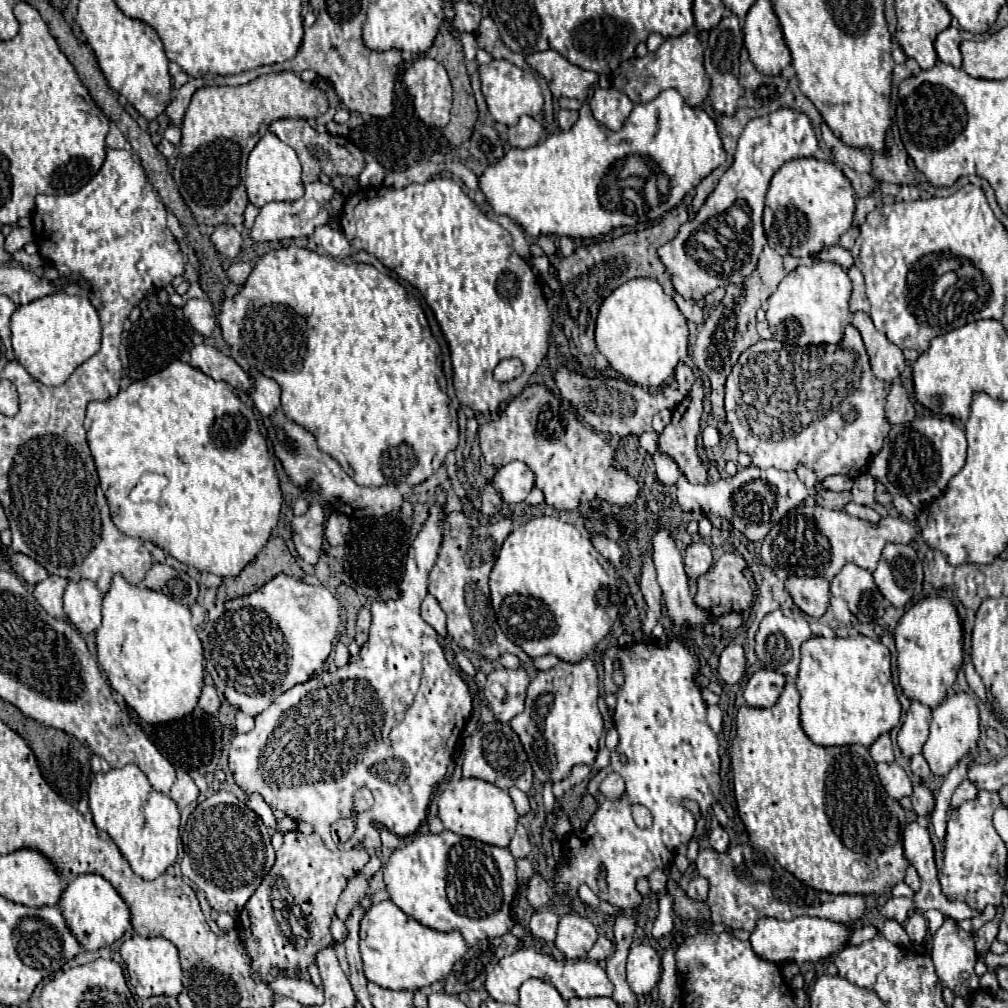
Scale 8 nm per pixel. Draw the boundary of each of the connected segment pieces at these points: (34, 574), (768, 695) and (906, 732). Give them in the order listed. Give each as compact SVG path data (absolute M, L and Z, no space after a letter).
M13 554L9 562L11 562L13 570L15 570L27 584L39 584L41 580L45 580L45 578L49 576L47 570L45 570L39 562L35 562L33 558L29 558L29 556L25 556L25 554Z
M763 668L749 678L743 696L747 704L753 708L771 708L777 702L783 686L785 686L783 674Z
M911 700L911 708L897 734L897 744L907 758L921 752L929 736L929 722L931 722L931 708L917 700Z

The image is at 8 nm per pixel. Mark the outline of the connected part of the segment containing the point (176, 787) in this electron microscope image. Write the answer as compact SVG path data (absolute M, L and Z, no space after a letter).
M179 772L175 784L173 784L171 792L169 792L169 796L177 802L179 808L183 808L183 806L187 806L187 804L191 804L191 802L197 802L197 798L199 798L199 788L195 786L195 782L193 782L193 778L191 778L189 774Z

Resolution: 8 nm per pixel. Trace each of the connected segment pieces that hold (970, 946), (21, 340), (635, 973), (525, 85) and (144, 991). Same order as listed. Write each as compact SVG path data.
M945 918L943 926L933 936L933 952L931 952L931 958L933 958L935 972L937 972L939 980L945 986L949 986L957 996L969 998L975 990L979 990L979 976L973 970L973 966L977 962L973 934L961 930L953 918Z
M57 292L19 306L11 316L11 336L15 358L25 370L45 386L59 386L77 366L97 354L101 346L101 322L85 294Z
M635 944L627 956L627 982L637 996L649 994L661 978L661 958L651 944Z
M491 60L487 66L479 66L479 76L481 76L481 88L489 106L489 112L495 122L513 126L517 124L519 116L539 116L543 110L543 94L537 84L537 80L529 74L523 72L521 68L513 66L507 60Z
M131 936L123 942L119 952L129 972L129 984L133 986L139 998L145 1000L149 996L159 996L159 994L177 998L183 992L183 970L181 970L179 954L177 954L177 948L169 940Z

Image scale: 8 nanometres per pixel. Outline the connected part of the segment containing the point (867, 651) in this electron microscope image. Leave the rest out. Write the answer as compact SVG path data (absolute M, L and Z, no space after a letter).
M813 636L801 646L801 668L797 676L797 690L801 694L801 726L805 734L819 746L861 744L871 746L881 734L891 732L899 724L901 704L893 686L891 654L889 650L867 636L853 638L823 638Z

